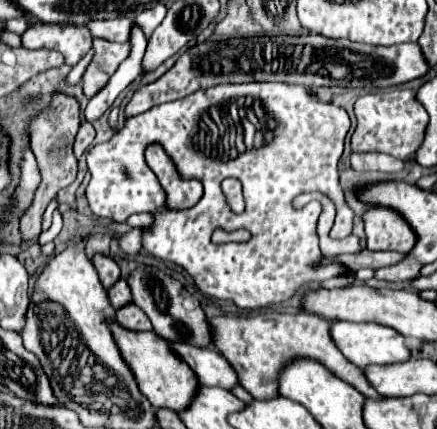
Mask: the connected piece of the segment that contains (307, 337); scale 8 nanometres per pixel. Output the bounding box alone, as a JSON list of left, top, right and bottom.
[210,313,382,401]

